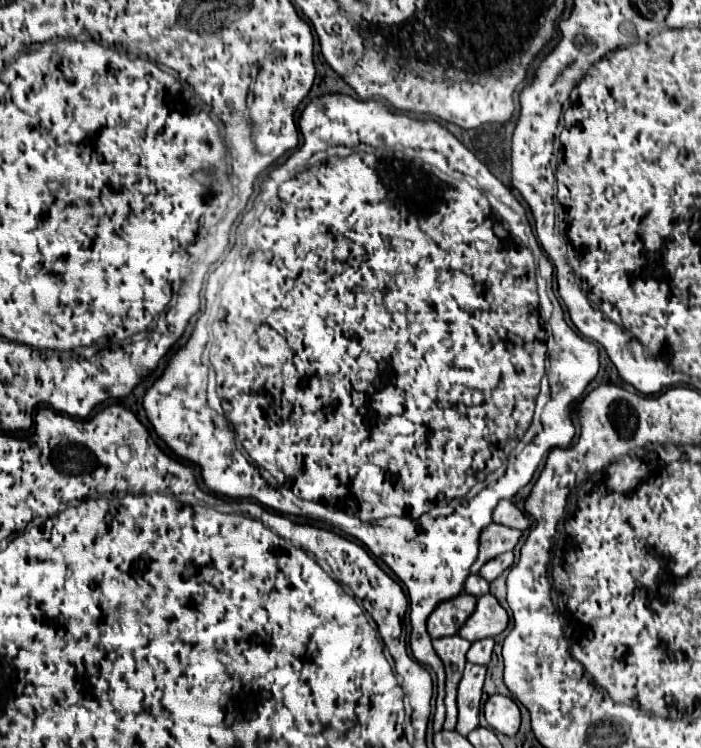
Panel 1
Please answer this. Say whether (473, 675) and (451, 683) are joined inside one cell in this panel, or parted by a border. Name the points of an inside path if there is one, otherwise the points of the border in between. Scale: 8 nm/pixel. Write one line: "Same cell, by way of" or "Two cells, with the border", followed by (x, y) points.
Two cells, with the border (456, 729), (458, 717), (457, 689), (460, 680), (462, 679), (463, 671), (465, 670), (465, 665), (467, 664), (467, 661)

